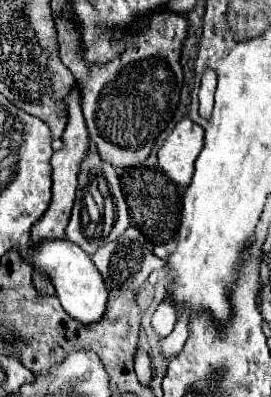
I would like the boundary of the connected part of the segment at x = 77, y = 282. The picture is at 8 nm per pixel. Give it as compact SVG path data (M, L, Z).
M60 239L60 241L38 243L34 249L30 249L28 255L36 269L50 275L56 287L56 295L70 317L74 317L80 323L102 321L106 313L106 303L108 303L108 287L88 253L84 253L76 243L68 239Z

